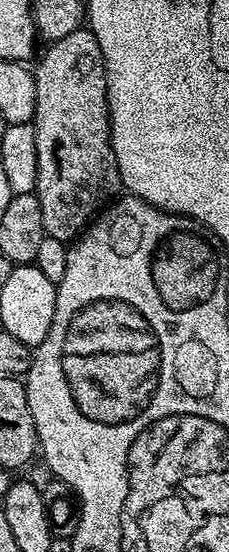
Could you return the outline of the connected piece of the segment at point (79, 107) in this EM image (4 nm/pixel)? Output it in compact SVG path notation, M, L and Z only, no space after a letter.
M86 26L78 27L66 37L54 40L51 47L43 56L38 56L39 64L34 64L33 70L37 81L37 109L35 110L34 125L37 133L37 185L34 194L41 201L41 221L46 234L64 241L76 238L120 194L121 173L117 169L117 157L113 153L111 144L111 114L107 108L107 74L101 57L101 45L97 45L95 35Z

